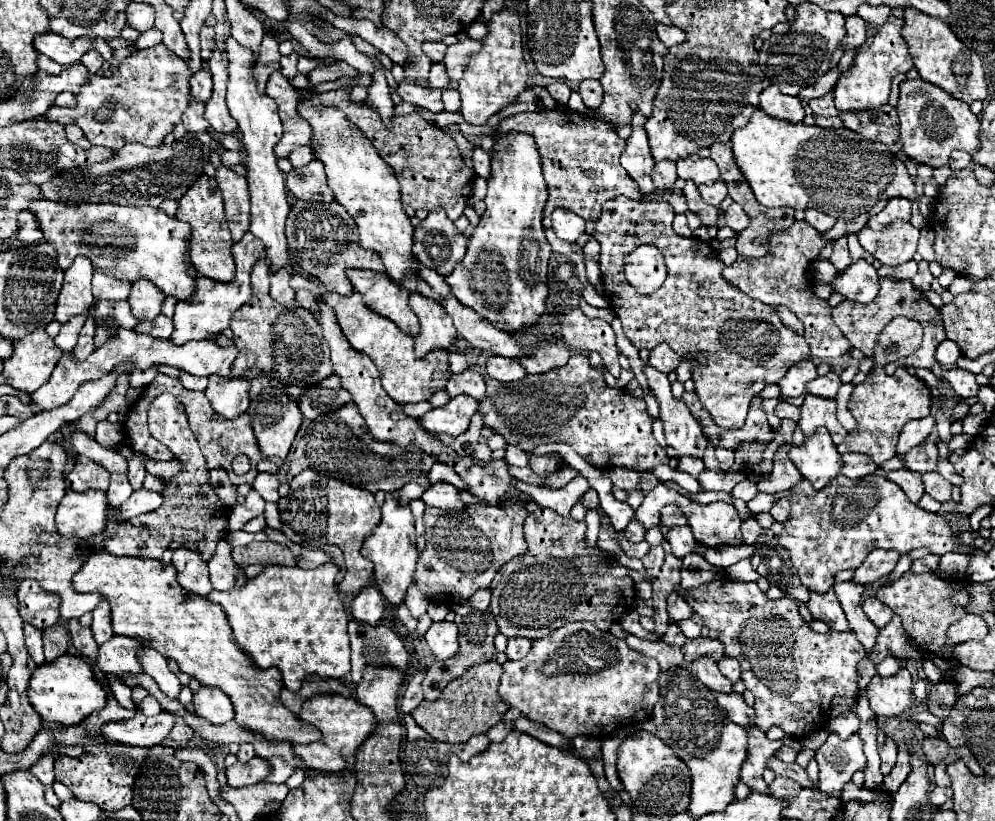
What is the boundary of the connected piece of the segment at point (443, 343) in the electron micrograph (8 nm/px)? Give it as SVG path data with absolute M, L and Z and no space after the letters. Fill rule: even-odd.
M411 293L409 305L419 319L419 333L415 337L415 355L423 357L435 347L449 347L455 339L455 327L447 311L433 299L421 293Z

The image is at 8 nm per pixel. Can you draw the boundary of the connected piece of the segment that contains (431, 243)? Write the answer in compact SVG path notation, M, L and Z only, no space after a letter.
M441 207L429 211L429 215L415 227L413 255L439 275L447 275L467 251L467 237L453 231L453 227L453 221L447 219Z

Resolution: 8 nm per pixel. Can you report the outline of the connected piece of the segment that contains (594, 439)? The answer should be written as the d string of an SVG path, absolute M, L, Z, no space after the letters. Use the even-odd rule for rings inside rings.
M581 353L569 357L569 363L557 369L551 369L543 375L527 375L521 381L501 383L493 377L487 377L487 395L483 403L479 403L479 411L483 411L485 427L495 429L505 437L509 445L519 445L523 451L537 447L541 443L567 443L571 445L585 461L599 469L625 467L633 471L649 471L657 465L669 463L667 451L655 441L651 431L651 417L645 411L645 401L633 397L625 389L613 389L605 383L605 367L591 367L589 359Z

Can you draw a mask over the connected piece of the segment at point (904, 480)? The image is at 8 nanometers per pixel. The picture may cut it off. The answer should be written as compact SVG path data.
M899 469L899 471L889 471L887 479L897 483L905 491L905 495L909 497L911 503L917 503L921 499L921 495L925 493L923 491L923 481L921 481L919 473L911 473L907 469Z

